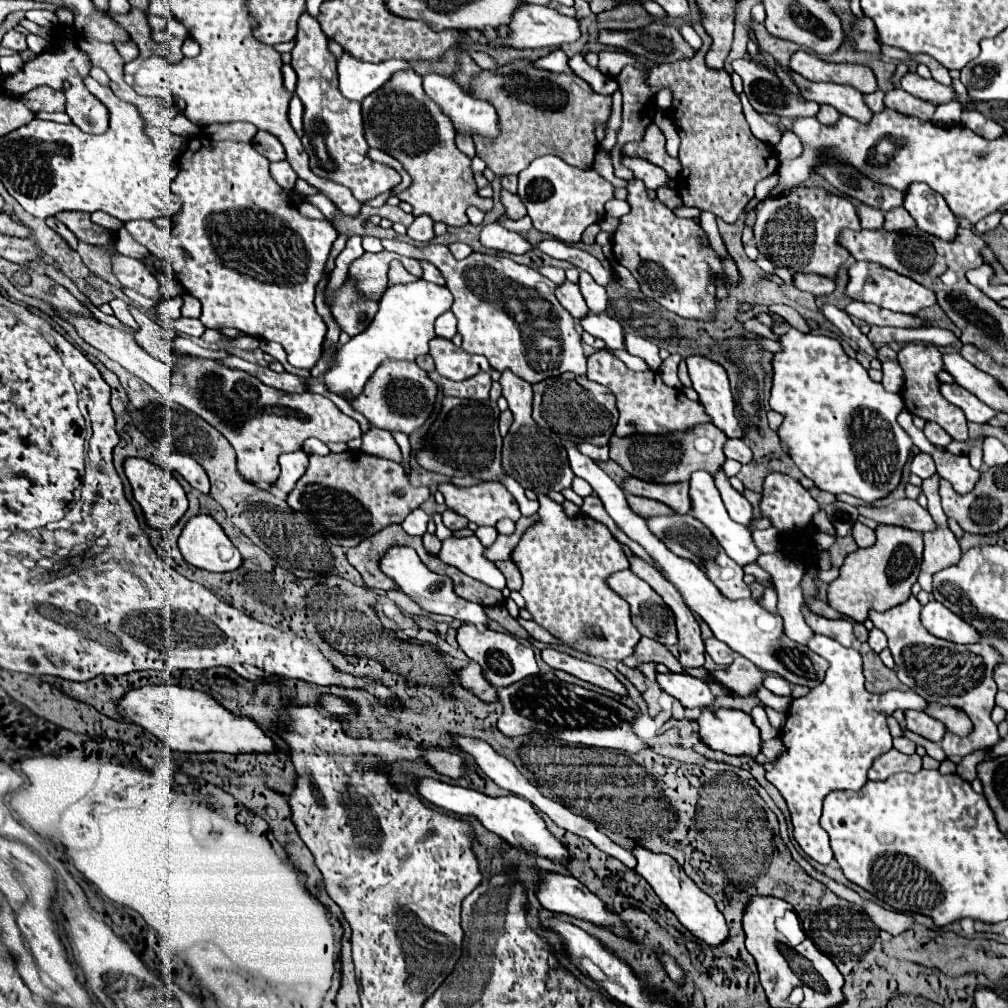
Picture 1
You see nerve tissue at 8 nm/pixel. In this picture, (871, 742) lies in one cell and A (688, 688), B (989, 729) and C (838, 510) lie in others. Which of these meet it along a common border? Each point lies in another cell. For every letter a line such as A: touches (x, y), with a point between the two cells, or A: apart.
A: apart
B: touches (920, 695)
C: apart

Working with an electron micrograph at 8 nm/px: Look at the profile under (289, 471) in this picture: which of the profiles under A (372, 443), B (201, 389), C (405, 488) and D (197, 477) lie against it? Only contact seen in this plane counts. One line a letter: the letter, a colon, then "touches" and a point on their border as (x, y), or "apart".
A: apart
B: touches (279, 463)
C: touches (302, 475)
D: apart

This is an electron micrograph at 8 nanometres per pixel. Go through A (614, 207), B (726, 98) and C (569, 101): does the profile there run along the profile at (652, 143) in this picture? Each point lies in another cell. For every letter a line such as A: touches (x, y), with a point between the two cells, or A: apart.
A: apart
B: touches (635, 140)
C: apart

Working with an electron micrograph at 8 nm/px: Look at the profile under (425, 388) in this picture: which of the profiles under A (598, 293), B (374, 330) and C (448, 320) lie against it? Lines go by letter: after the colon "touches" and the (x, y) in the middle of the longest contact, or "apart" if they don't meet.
A: apart
B: touches (375, 371)
C: apart

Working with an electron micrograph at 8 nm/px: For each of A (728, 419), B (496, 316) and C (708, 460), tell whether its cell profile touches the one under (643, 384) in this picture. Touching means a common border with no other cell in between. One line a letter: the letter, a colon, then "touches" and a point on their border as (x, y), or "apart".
A: touches (705, 411)
B: touches (585, 366)
C: touches (661, 434)

